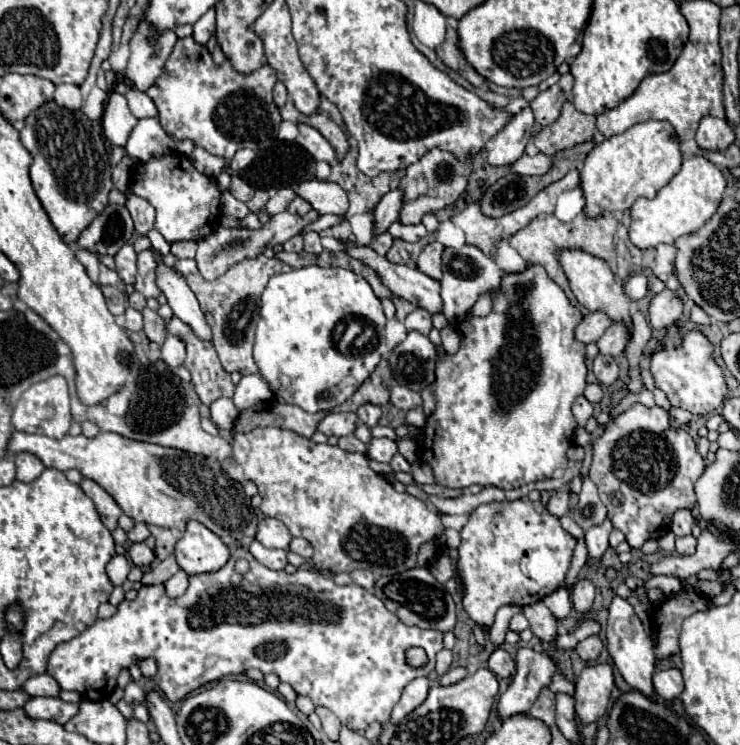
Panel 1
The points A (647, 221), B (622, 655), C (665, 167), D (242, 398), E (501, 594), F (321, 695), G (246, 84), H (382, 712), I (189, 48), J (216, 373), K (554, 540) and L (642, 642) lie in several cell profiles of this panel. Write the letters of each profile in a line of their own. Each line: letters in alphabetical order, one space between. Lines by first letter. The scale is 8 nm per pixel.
A
B L
C
D
E K
F H
G I
J

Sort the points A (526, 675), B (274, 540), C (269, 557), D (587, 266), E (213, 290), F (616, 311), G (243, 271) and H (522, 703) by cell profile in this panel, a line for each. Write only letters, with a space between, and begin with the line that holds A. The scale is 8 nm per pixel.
A H
B
C
D F
E G

